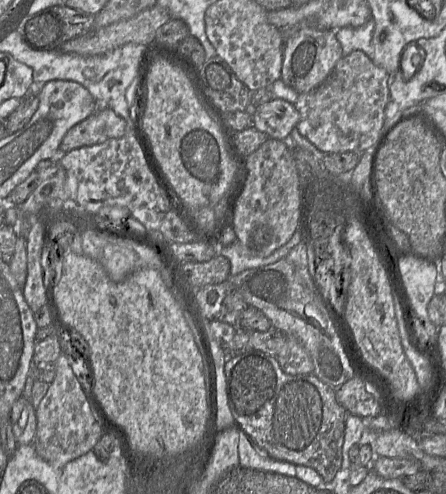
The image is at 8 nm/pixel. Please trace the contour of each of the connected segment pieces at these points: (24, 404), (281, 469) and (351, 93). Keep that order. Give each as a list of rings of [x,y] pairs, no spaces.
[[[20,396],[10,412],[12,432],[18,445],[31,444],[36,435],[37,421],[32,403]]]
[[[243,431],[239,433],[238,453],[241,466],[296,477],[296,465],[271,458],[260,450],[250,437]]]
[[[354,50],[342,56],[326,80],[314,90],[299,94],[294,106],[301,120],[296,128],[314,146],[325,154],[353,151],[363,153],[374,149],[384,126],[384,111],[389,101],[390,75],[362,51]]]

